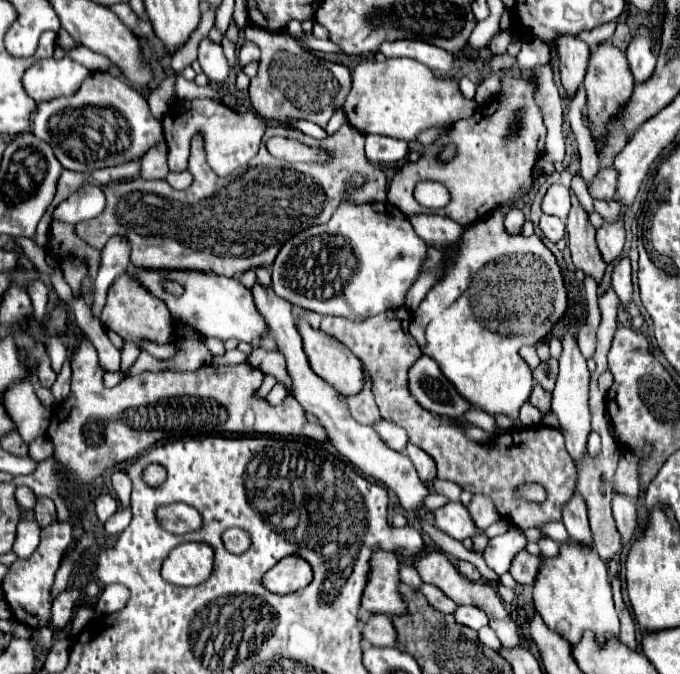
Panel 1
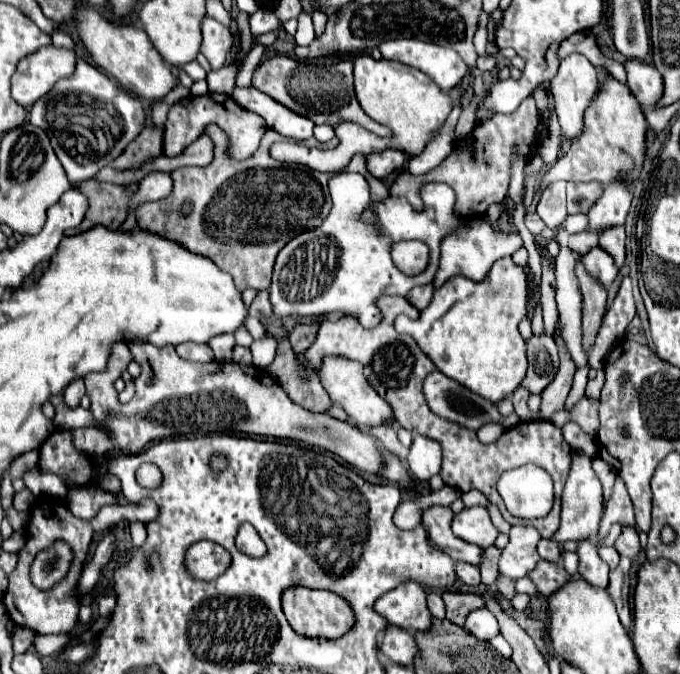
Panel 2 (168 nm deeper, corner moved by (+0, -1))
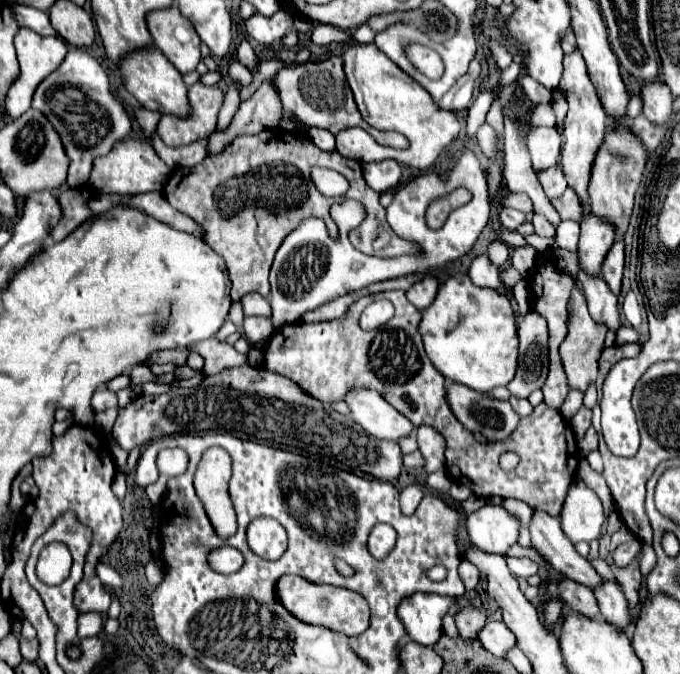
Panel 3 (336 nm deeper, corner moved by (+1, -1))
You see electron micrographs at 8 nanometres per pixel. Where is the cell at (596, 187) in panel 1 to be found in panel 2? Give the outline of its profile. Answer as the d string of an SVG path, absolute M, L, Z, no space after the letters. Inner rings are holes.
M568 183L568 213L586 213L602 191L604 187L598 187L598 183Z

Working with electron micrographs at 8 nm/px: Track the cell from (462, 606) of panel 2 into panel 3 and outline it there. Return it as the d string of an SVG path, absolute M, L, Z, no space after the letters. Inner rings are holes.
M465 607L455 615L455 623L459 629L459 635L463 639L477 639L479 629L485 625L485 613L475 607Z

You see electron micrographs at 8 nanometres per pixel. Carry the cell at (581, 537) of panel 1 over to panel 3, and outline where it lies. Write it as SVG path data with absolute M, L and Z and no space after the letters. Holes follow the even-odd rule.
M607 581L605 585L597 587L597 591L593 591L599 607L601 607L601 617L611 623L613 627L617 627L619 631L625 631L631 625L631 611L629 611L629 603L623 595L621 589L617 589L615 583Z

